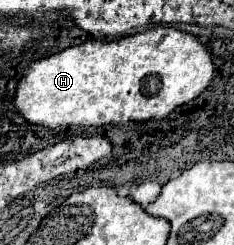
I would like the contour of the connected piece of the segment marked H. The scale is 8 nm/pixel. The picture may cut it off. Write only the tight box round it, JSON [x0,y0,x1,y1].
[16,26,216,128]

